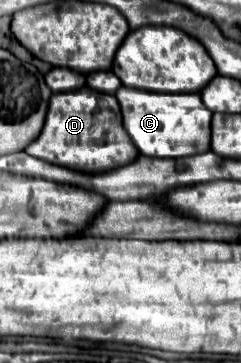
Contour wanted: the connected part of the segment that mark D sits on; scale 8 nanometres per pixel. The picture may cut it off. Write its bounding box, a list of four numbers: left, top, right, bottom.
[25,86,139,172]

